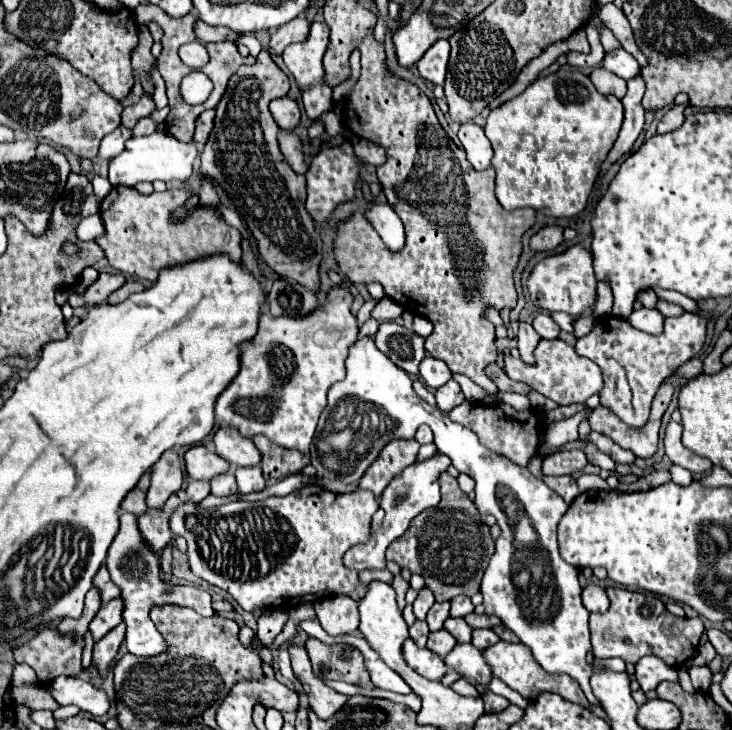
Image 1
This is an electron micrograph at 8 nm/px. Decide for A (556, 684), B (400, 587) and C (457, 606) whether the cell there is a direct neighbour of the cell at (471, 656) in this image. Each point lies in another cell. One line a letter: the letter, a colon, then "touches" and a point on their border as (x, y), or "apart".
A: touches (487, 663)
B: apart
C: apart

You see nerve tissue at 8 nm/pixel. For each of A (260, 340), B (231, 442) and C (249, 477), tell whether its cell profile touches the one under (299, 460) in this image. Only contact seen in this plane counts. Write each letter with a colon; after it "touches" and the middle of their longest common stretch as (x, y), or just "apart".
A: touches (280, 446)
B: touches (258, 449)
C: touches (263, 474)

